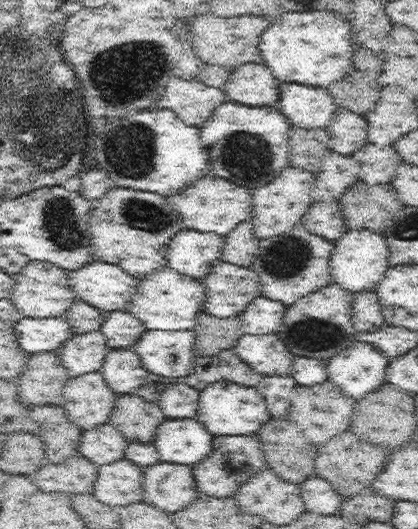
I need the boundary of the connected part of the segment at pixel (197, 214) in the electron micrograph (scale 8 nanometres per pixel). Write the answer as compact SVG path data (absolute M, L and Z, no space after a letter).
M211 176L202 178L195 186L187 189L184 194L174 196L176 210L181 218L190 226L190 230L196 230L202 233L214 233L225 237L244 222L244 220L253 219L252 194L248 188L240 188L236 184L220 177Z

